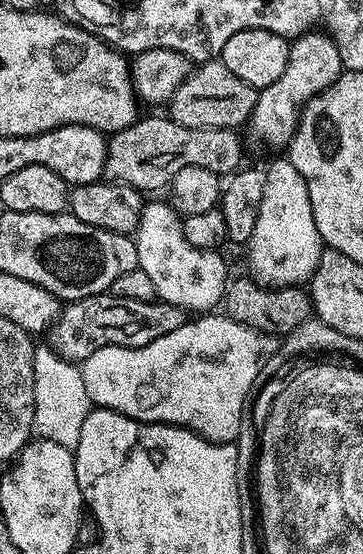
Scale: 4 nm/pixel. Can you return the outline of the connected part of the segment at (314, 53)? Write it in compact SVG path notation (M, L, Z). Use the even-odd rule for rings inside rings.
M307 32L299 34L290 42L288 64L276 80L276 84L266 86L260 91L256 100L256 108L248 119L248 127L254 138L262 146L271 146L278 150L289 147L294 139L294 131L298 129L300 111L308 100L312 100L324 88L328 88L344 72L340 52L336 44L325 32Z

